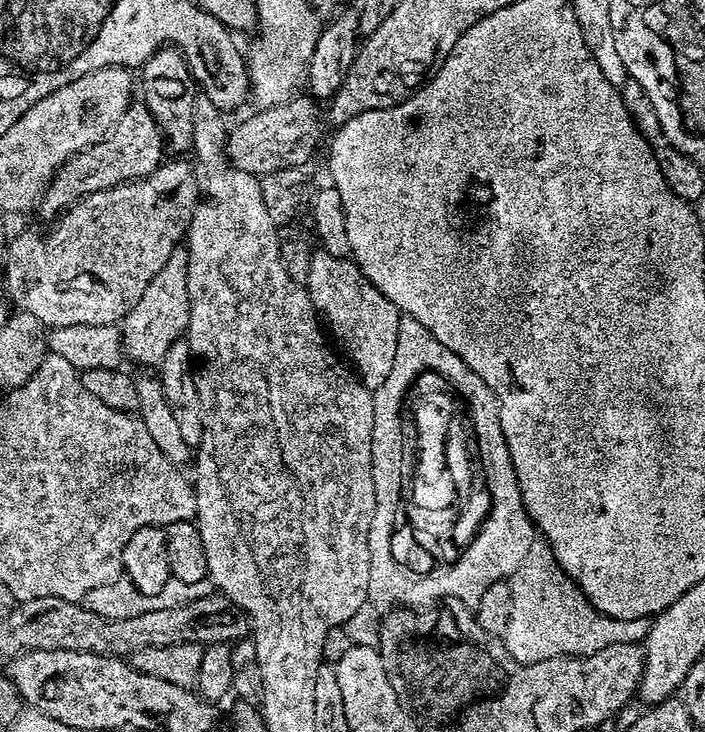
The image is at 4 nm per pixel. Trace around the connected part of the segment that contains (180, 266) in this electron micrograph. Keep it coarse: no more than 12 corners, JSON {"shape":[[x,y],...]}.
{"shape":[[173,258],[122,321],[122,352],[163,364],[188,331],[188,269]]}

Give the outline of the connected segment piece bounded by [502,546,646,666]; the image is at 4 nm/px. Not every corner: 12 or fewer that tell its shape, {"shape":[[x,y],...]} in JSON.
{"shape":[[533,547],[510,577],[502,643],[520,664],[645,635],[600,615]]}

